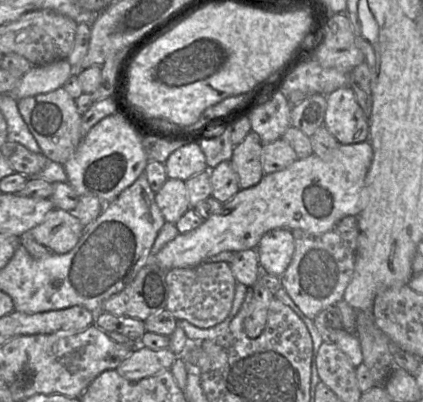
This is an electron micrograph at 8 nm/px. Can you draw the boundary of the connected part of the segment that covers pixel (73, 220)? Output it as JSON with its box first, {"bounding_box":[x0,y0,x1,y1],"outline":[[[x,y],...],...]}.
{"bounding_box":[28,208,83,254],"outline":[[[54,208],[28,233],[52,253],[64,254],[78,243],[83,227],[80,220],[71,212]]]}

